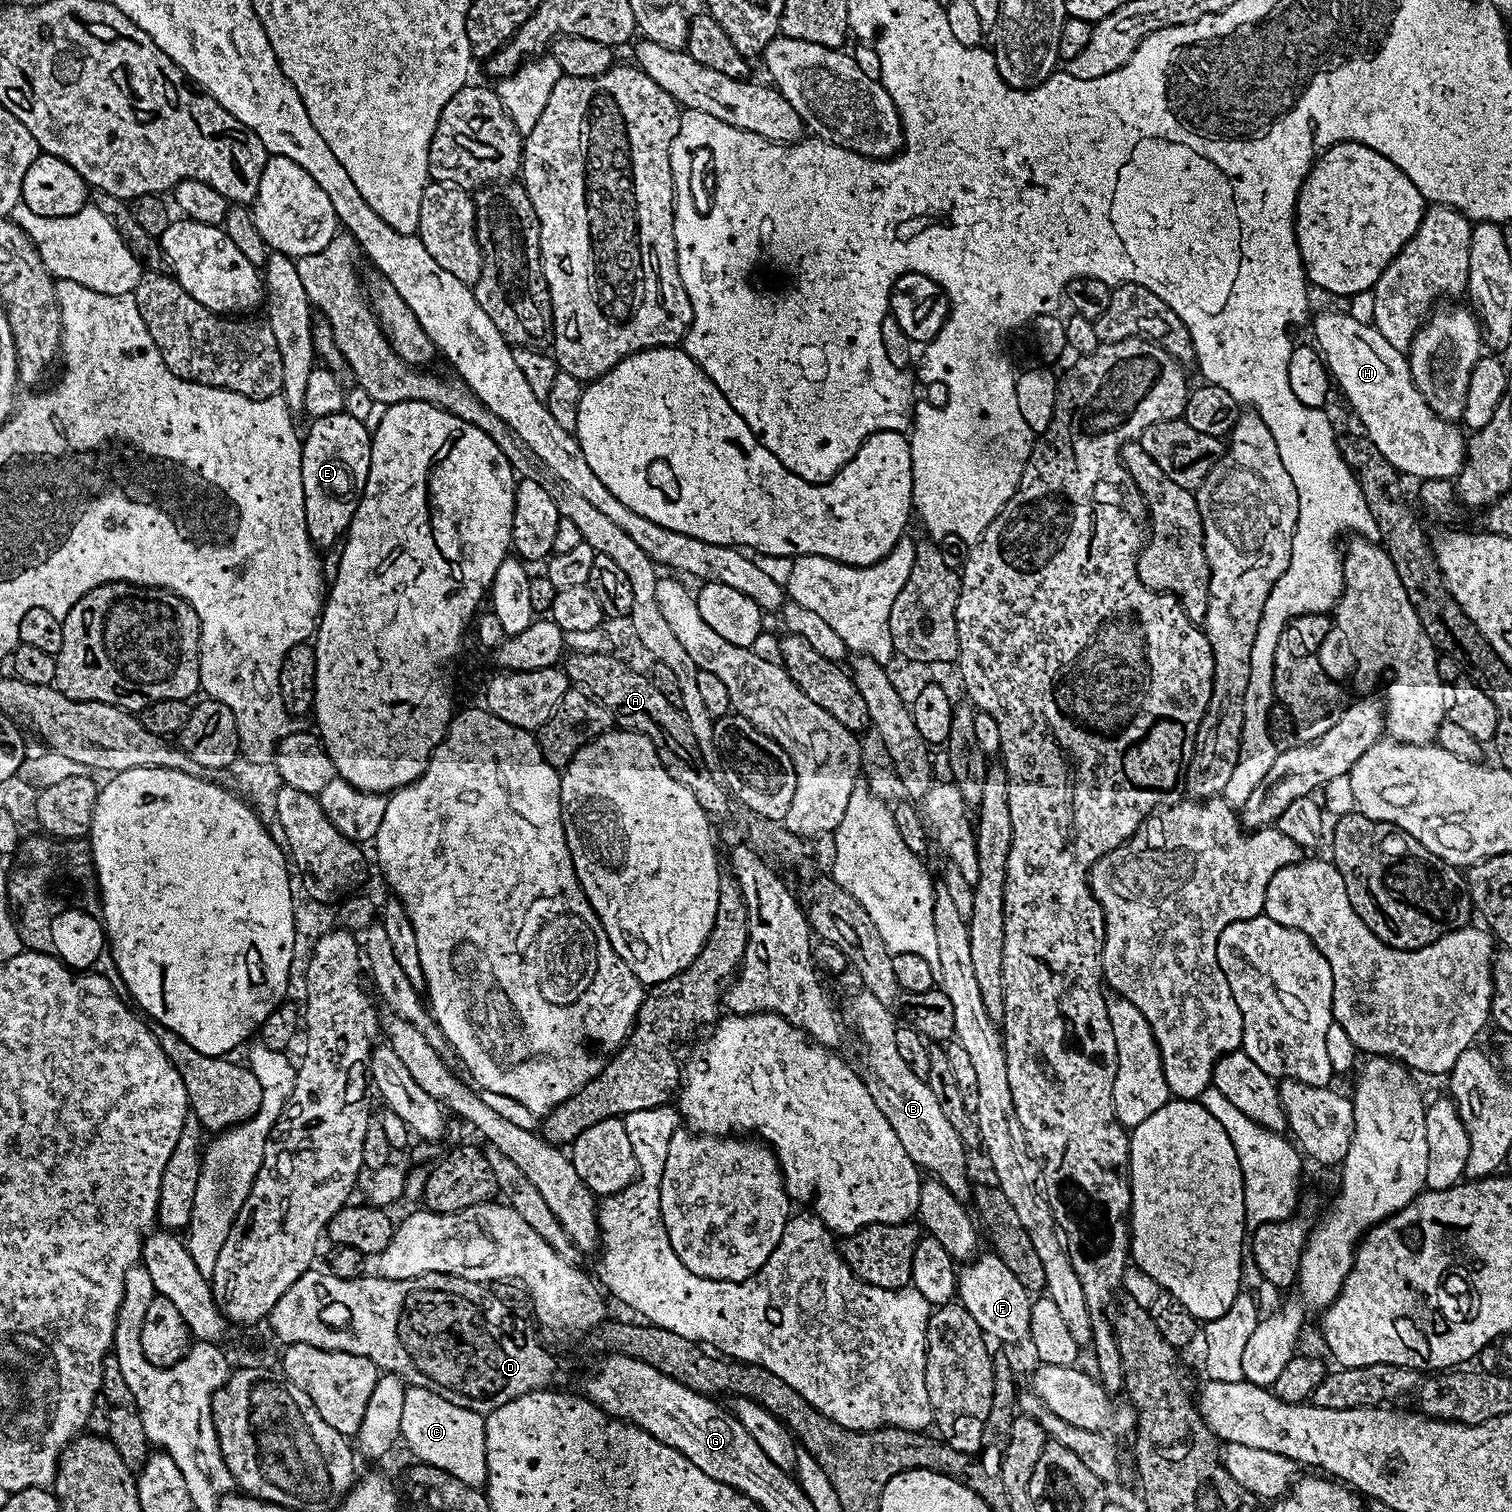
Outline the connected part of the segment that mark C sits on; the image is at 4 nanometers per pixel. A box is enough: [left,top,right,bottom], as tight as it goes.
[400,1387,487,1486]

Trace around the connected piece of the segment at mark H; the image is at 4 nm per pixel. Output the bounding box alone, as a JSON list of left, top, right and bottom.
[1311,312,1465,481]

